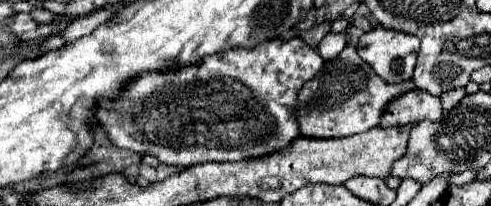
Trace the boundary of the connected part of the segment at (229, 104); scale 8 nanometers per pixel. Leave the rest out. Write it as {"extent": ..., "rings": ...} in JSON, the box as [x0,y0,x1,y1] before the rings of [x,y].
{"extent":[97,38,323,168],"rings":[[[301,38],[269,40],[253,50],[233,48],[225,54],[207,56],[199,66],[177,68],[171,72],[145,72],[127,86],[127,92],[123,92],[119,100],[103,102],[97,116],[115,146],[139,154],[153,154],[161,164],[189,168],[213,160],[231,162],[261,158],[289,146],[297,138],[297,124],[293,116],[297,92],[321,70],[321,66],[323,60],[317,50],[309,48]]]}

